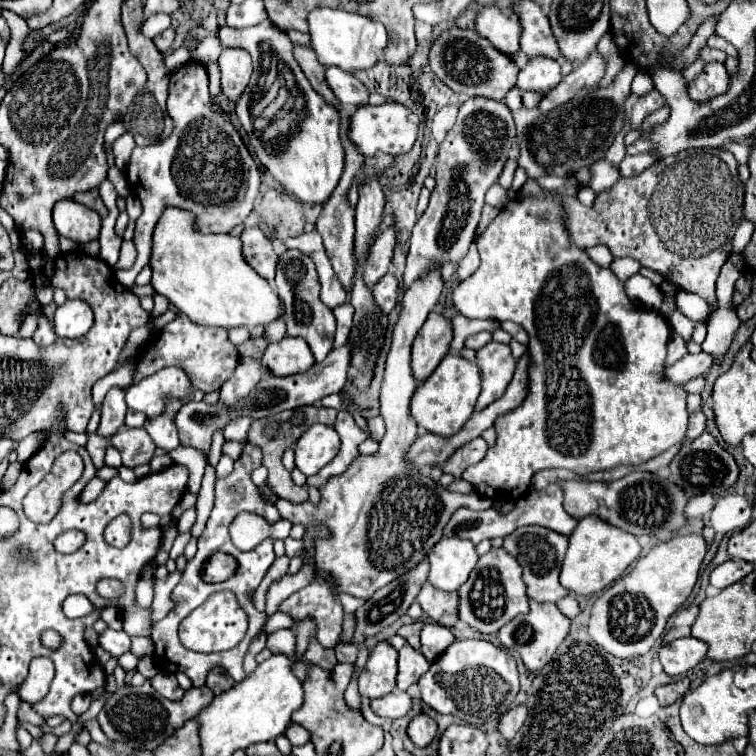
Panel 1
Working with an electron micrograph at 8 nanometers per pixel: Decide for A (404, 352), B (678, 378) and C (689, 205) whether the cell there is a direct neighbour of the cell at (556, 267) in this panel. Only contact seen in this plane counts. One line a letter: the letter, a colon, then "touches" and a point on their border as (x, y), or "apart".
A: touches (484, 495)
B: touches (668, 380)
C: touches (562, 216)

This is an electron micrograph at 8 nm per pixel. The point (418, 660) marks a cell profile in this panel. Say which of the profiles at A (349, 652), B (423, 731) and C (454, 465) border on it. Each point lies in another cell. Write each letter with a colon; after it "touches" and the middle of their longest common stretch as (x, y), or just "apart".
A: apart
B: apart
C: apart

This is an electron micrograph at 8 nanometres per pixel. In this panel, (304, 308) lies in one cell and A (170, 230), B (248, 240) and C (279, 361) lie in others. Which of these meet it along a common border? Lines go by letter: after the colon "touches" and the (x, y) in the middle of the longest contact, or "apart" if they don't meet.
A: touches (279, 298)
B: touches (275, 271)
C: touches (306, 343)

